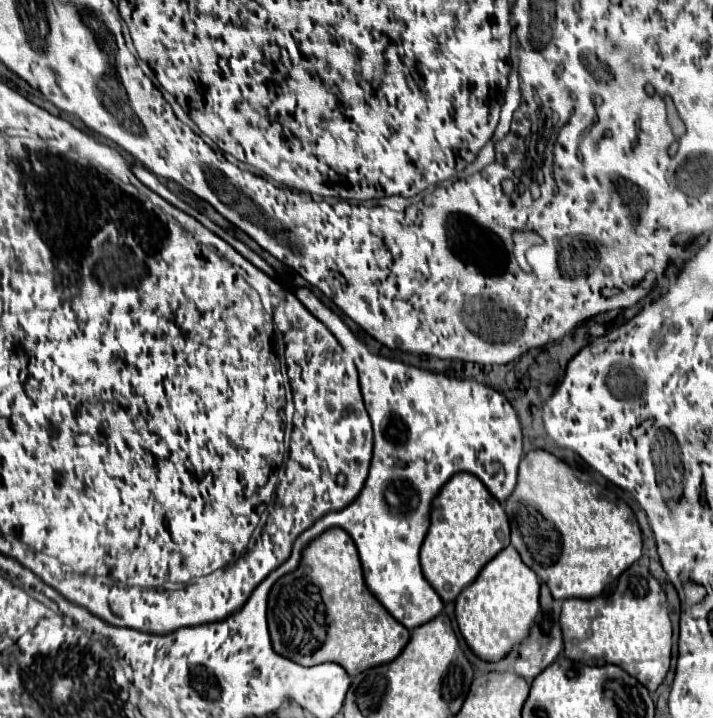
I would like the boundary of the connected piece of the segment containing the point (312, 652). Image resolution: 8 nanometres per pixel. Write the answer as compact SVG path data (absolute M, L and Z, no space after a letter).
M329 528L321 536L317 536L303 550L299 566L293 572L281 576L273 584L267 600L267 624L269 624L273 650L277 654L301 666L335 662L343 666L349 676L357 676L359 672L371 666L391 662L395 656L399 656L399 652L409 640L409 630L401 622L397 622L365 586L357 548L351 536L341 528Z

